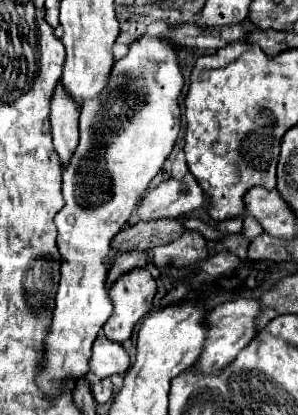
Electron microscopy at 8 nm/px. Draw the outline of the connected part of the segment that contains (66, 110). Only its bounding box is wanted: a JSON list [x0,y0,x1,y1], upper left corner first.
[51,81,81,165]

